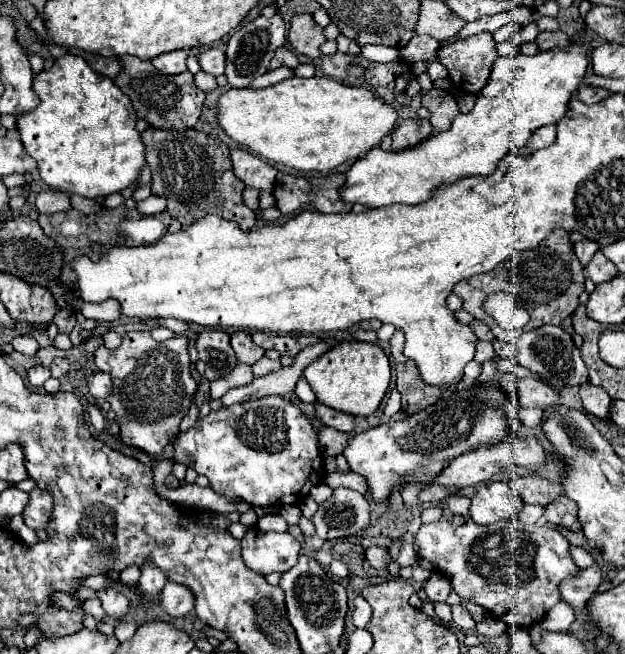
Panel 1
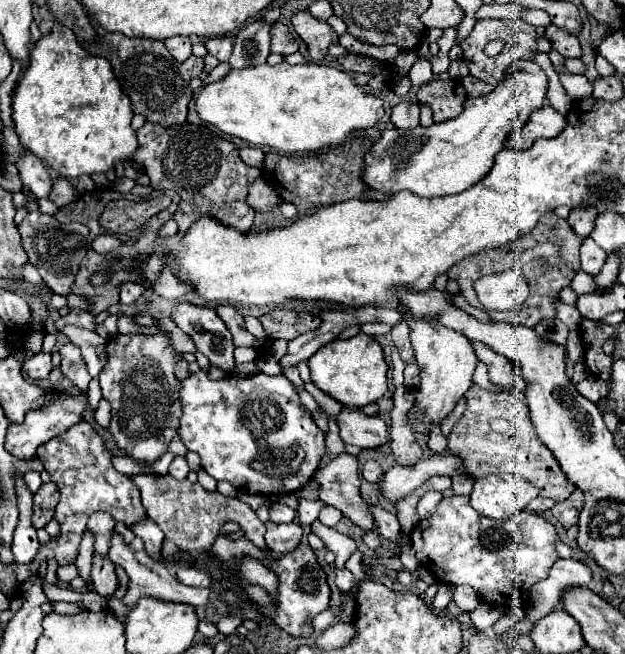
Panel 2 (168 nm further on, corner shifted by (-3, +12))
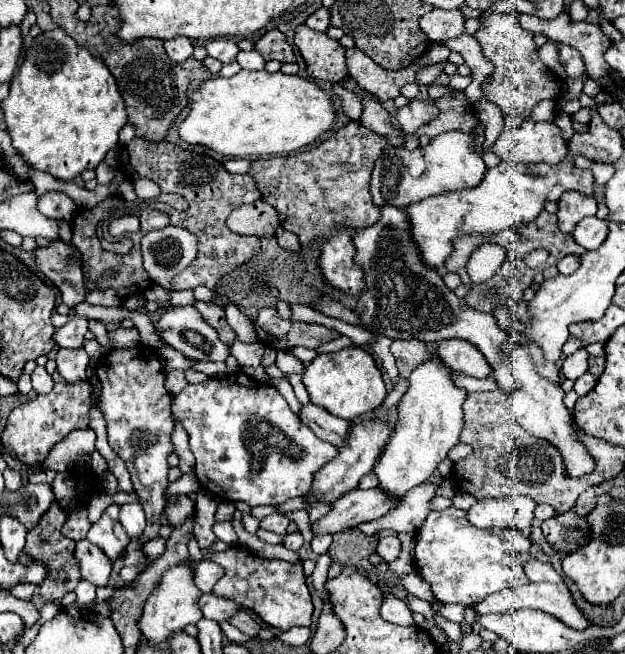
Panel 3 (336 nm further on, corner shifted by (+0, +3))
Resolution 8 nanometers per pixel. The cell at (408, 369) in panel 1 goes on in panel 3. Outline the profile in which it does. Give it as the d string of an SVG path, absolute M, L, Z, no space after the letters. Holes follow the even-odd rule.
M396 339L390 345L390 351L396 359L396 367L398 367L402 379L406 379L424 359L430 357L428 347L422 341L416 341L416 339L410 339L410 341Z

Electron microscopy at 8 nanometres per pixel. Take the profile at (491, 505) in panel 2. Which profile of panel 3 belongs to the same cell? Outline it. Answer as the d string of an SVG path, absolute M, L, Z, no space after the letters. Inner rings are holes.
M526 495L504 497L504 499L486 497L486 499L478 499L468 509L468 521L480 529L508 527L522 531L529 537L534 519L534 507L536 507L534 499Z

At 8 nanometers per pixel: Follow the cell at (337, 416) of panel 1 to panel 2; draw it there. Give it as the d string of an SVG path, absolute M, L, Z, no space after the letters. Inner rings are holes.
M303 382L303 388L315 398L315 402L319 404L319 408L323 408L329 416L335 416L335 414L339 414L339 410L343 408L339 402L335 402L331 396L327 396L325 392L321 392L313 382Z

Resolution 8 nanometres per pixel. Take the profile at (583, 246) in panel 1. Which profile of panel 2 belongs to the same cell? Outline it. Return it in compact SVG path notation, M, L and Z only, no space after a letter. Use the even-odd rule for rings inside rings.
M573 208L573 210L569 212L567 222L571 224L571 228L573 228L575 234L587 238L587 236L591 234L591 230L593 230L593 220L595 220L595 216L597 216L595 208Z

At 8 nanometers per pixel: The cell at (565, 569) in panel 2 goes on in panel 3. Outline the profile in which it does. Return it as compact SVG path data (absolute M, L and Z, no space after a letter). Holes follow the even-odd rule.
M534 559L534 561L528 561L528 565L524 565L526 569L526 577L530 579L530 581L554 581L554 583L562 583L564 581L564 577L560 575L560 573L556 573L554 571L554 567L550 565L550 563L540 563L538 559Z

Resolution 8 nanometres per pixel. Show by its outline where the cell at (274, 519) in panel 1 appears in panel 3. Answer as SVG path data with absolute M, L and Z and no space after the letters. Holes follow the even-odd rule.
M272 513L272 515L268 515L268 517L264 517L264 519L260 521L260 527L266 529L266 531L274 531L274 533L278 533L278 535L286 535L288 523L290 523L290 521L288 521L286 515L282 515L282 513Z

